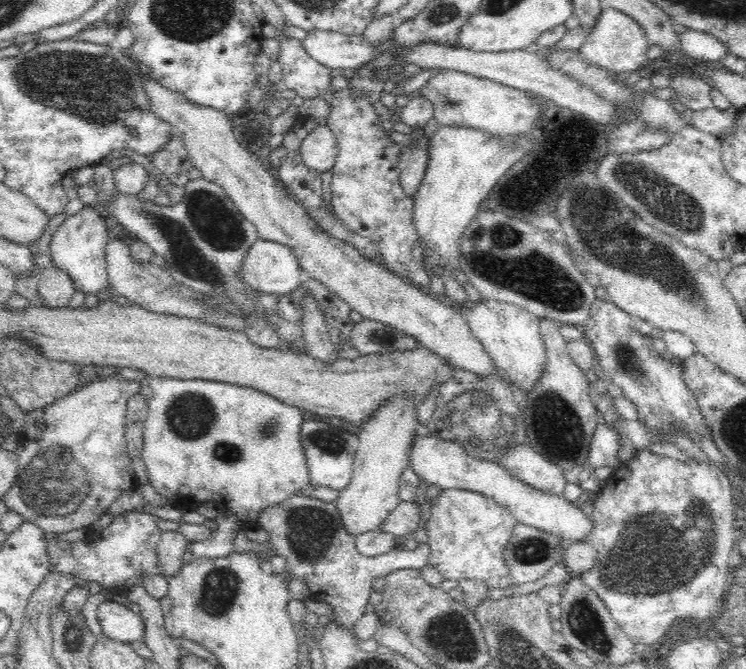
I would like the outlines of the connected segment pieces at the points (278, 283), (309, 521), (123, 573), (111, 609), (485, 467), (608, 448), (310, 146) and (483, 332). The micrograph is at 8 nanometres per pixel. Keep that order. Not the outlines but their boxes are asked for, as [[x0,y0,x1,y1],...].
[[240,238,303,296],[255,494,430,638],[46,511,161,588],[96,601,144,643],[409,435,593,541],[588,423,620,468],[299,125,338,172],[461,300,546,394]]

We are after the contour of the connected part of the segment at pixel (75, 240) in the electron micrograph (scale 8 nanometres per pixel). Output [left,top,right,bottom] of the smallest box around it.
[51,205,111,297]

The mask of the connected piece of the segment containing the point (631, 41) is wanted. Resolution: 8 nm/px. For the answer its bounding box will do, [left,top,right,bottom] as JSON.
[578,8,649,74]

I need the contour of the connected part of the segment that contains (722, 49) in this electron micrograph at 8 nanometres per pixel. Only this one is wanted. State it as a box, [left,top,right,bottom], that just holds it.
[680,29,729,64]

